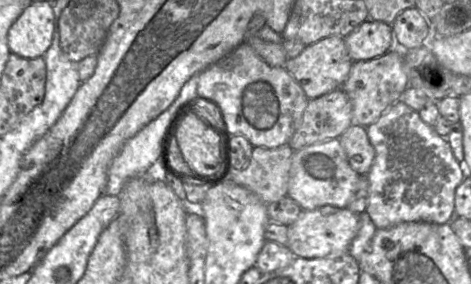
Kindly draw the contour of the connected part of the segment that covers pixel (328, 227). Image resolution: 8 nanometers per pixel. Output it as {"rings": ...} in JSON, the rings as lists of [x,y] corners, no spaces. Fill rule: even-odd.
{"rings":[[[323,206],[315,210],[302,210],[297,220],[288,226],[287,247],[296,257],[325,258],[348,252],[359,229],[359,214],[348,208]]]}

